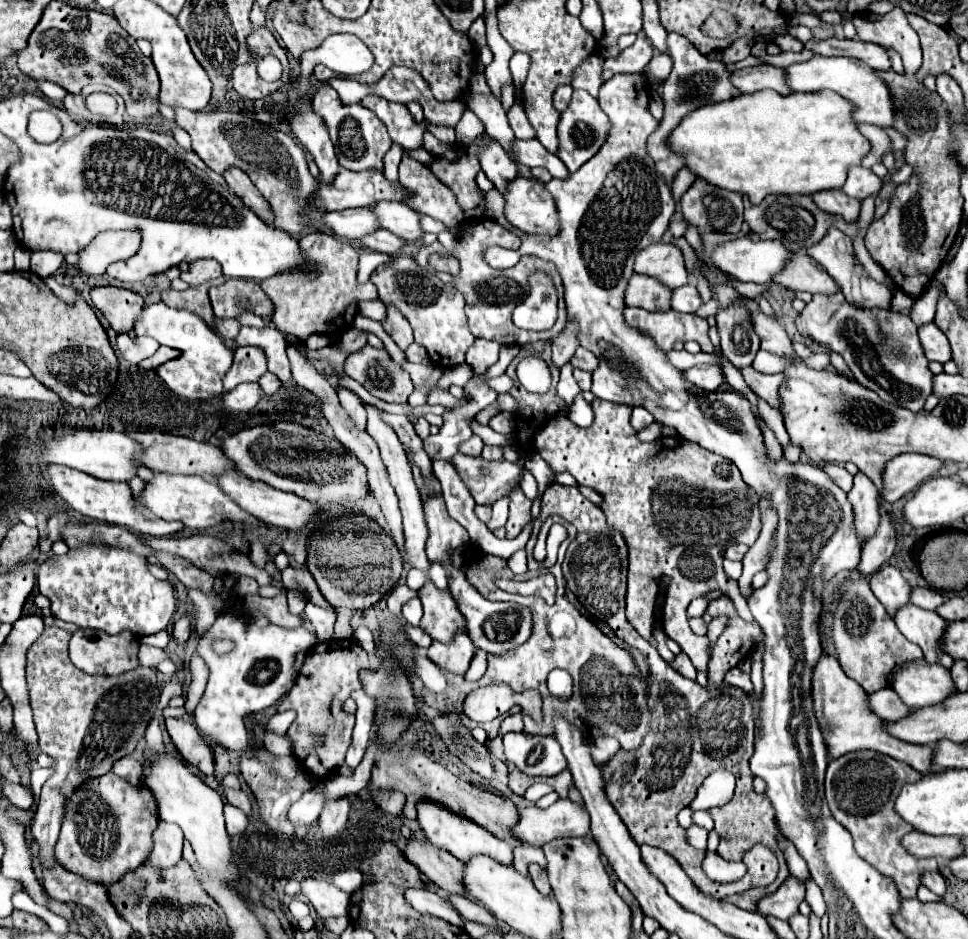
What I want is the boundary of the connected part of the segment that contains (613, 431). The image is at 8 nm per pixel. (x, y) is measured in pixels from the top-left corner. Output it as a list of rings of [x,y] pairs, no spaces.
[[[595,399],[593,403],[593,413],[595,421],[589,429],[577,427],[573,421],[567,417],[559,419],[549,419],[541,431],[535,433],[535,451],[551,465],[553,471],[567,471],[571,473],[579,485],[591,487],[597,493],[603,495],[605,501],[605,517],[607,525],[615,531],[619,531],[627,543],[629,551],[629,569],[627,569],[627,619],[629,623],[637,629],[641,637],[645,637],[653,647],[657,647],[655,637],[651,637],[653,629],[653,615],[655,615],[655,601],[659,593],[659,579],[661,569],[663,573],[671,579],[667,591],[665,591],[665,601],[663,601],[663,629],[667,637],[671,637],[679,647],[689,655],[693,665],[701,671],[707,671],[707,637],[697,637],[689,627],[687,627],[687,607],[689,603],[707,593],[707,591],[723,591],[727,595],[739,617],[745,621],[753,621],[753,615],[747,607],[747,601],[739,595],[737,581],[729,579],[723,571],[723,553],[729,545],[735,543],[737,533],[747,533],[749,527],[749,545],[753,545],[761,533],[761,513],[759,513],[759,499],[755,497],[755,491],[751,491],[745,481],[741,479],[741,473],[731,461],[725,457],[719,457],[701,445],[695,445],[691,441],[683,441],[681,437],[675,439],[665,439],[659,437],[653,443],[641,443],[635,435],[635,429],[631,429],[631,414],[633,407],[625,403],[613,403],[613,401],[603,401]]]

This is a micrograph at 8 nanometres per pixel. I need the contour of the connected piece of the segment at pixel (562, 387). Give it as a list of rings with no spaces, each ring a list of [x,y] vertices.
[[[571,363],[563,365],[563,369],[561,369],[561,379],[559,379],[559,385],[557,385],[557,395],[559,395],[561,399],[565,399],[567,411],[569,411],[569,407],[571,407],[573,399],[581,393],[581,389],[579,389],[579,385],[577,385],[577,381],[575,381],[575,377],[573,377],[571,371],[573,371]]]

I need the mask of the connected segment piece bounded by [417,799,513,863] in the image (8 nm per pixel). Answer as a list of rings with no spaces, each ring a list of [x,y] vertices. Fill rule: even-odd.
[[[423,799],[417,805],[417,823],[421,827],[421,831],[425,833],[425,837],[433,843],[439,845],[451,853],[455,853],[455,857],[459,861],[467,861],[467,857],[471,857],[471,853],[483,853],[489,855],[493,859],[497,859],[499,863],[511,863],[513,861],[513,849],[497,839],[493,833],[489,833],[485,827],[477,825],[475,821],[469,821],[467,817],[447,809],[447,805],[439,803],[439,801],[431,801],[431,799]]]

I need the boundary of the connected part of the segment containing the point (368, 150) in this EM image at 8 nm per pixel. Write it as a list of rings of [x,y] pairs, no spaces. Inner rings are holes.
[[[323,83],[315,97],[313,97],[313,107],[315,111],[323,117],[331,141],[335,145],[335,155],[341,167],[351,169],[351,171],[365,171],[365,169],[377,169],[383,171],[383,157],[389,151],[389,147],[393,145],[385,125],[379,121],[379,117],[375,113],[371,113],[369,109],[365,109],[361,103],[353,103],[353,105],[345,105],[337,91],[333,87],[329,87],[327,83]]]

